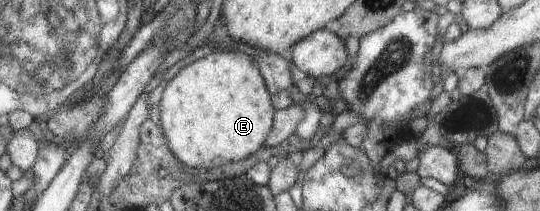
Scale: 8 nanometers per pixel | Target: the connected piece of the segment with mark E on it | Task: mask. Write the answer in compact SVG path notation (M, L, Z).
M243 47L237 51L219 51L211 53L206 57L198 59L194 63L191 63L180 69L177 75L173 76L173 81L166 89L163 99L160 101L161 105L161 123L166 131L170 143L170 149L173 150L177 157L181 158L181 161L185 165L193 168L205 168L211 169L219 165L225 165L225 163L233 163L244 160L250 155L253 155L256 151L259 151L266 143L266 139L272 130L272 123L274 122L274 111L273 104L271 103L271 93L267 89L265 80L259 71L256 59L253 56L247 55L243 51Z

